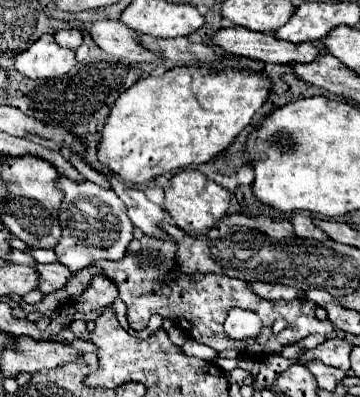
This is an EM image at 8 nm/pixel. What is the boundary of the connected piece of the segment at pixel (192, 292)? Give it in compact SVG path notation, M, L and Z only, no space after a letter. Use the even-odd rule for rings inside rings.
M143 236L141 240L133 238L127 246L123 260L119 260L119 262L107 262L107 260L93 262L85 270L73 274L65 288L51 292L51 294L45 294L43 300L33 304L33 306L25 304L25 302L19 302L19 306L25 312L41 312L43 316L49 318L53 314L53 310L61 308L63 304L77 302L79 294L83 294L83 290L89 288L93 276L103 274L105 278L109 278L111 282L117 284L119 298L127 304L127 320L129 320L129 326L133 330L143 330L153 314L161 314L163 318L173 320L183 332L187 332L199 344L205 344L205 346L209 346L217 352L237 350L243 356L245 354L247 356L279 354L285 346L295 344L295 342L307 338L309 334L323 334L327 338L335 338L331 322L329 320L321 322L321 320L315 318L315 304L311 300L303 300L303 298L291 300L291 302L265 300L265 298L259 298L247 282L237 280L237 278L229 278L225 274L197 274L197 272L185 274L183 272L183 274L171 276L171 272L177 270L175 252L177 252L177 244L173 240L161 240L161 238L153 238L153 236ZM235 306L259 314L259 318L263 322L259 336L247 338L247 340L233 340L225 334L223 322L227 318L227 312ZM277 318L283 318L289 324L287 330L283 330L281 334L273 334L273 330L271 330L271 326Z

